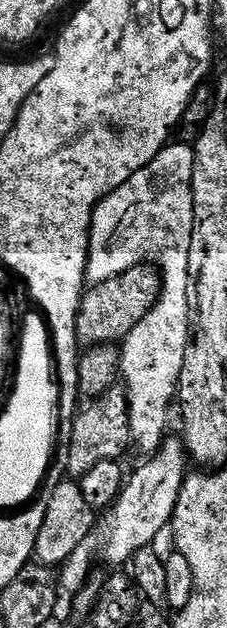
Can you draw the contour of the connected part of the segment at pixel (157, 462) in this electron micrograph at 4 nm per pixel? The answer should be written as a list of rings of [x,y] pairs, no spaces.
[[[166,436],[161,448],[152,454],[128,478],[127,484],[111,508],[104,514],[105,522],[100,522],[101,553],[109,567],[121,567],[124,563],[132,562],[136,553],[141,549],[152,546],[155,535],[163,527],[171,524],[173,512],[179,501],[179,491],[187,476],[187,450],[180,436]]]

